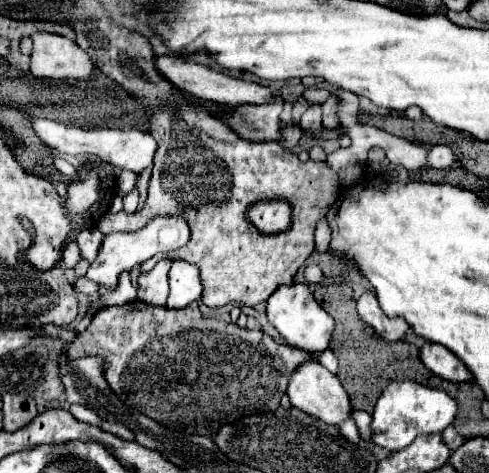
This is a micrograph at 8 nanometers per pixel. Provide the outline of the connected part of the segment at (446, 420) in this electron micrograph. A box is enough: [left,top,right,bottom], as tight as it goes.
[372,380,456,452]

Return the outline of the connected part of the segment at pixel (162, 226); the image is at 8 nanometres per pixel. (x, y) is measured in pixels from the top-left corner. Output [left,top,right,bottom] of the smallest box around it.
[88,214,190,288]

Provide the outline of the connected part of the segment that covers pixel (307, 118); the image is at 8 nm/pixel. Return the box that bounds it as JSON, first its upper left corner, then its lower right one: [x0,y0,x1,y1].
[300,106,322,134]

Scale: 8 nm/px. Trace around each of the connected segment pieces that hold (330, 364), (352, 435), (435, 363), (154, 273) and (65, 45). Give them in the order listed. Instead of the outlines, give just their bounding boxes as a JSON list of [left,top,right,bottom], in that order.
[[318,348,338,376],[340,418,360,442],[420,342,472,382],[138,260,172,306],[30,32,96,80]]

